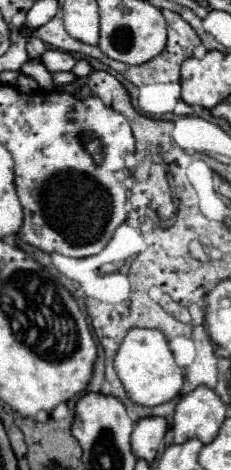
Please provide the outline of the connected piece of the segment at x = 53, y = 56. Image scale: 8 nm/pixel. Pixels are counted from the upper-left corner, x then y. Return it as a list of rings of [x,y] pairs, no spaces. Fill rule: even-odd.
[[[54,48],[46,50],[40,56],[40,62],[48,68],[48,72],[60,72],[60,70],[72,70],[72,66],[76,64],[76,60],[68,54],[68,52],[58,52]]]

